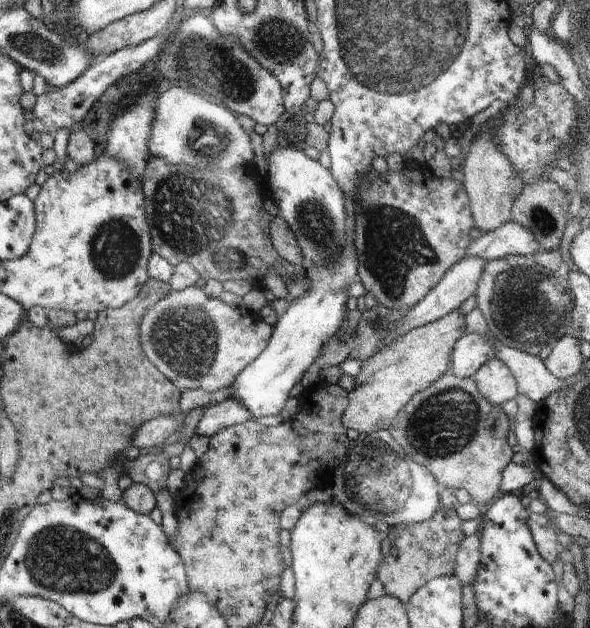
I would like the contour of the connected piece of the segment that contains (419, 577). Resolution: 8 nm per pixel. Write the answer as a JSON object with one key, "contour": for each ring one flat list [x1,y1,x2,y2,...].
{"contour":[[441,504,431,520,417,524,419,530,415,530,415,526,411,524,409,530,405,530,405,534,401,536,401,542,387,551,380,573,377,574,386,594,392,594,406,603,420,586,432,578,453,575,458,547,464,538,462,522,461,517,455,514,455,509,448,509]]}

